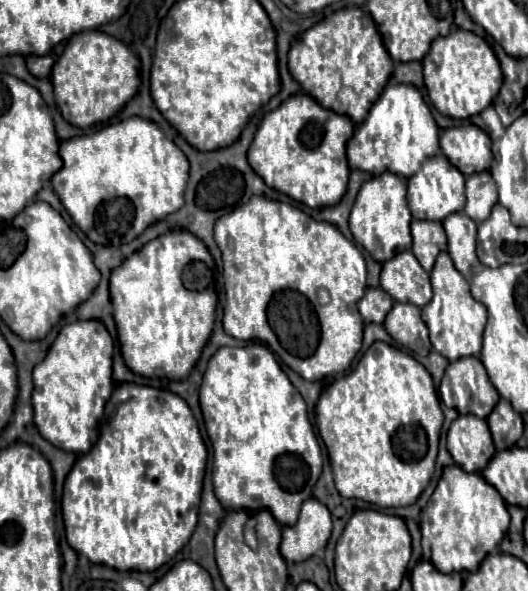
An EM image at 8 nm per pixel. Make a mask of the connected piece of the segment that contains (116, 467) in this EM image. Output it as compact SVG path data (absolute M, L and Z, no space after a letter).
M122 382L114 388L96 446L70 470L62 516L68 544L90 562L152 572L192 536L206 468L206 446L184 398L170 390Z

